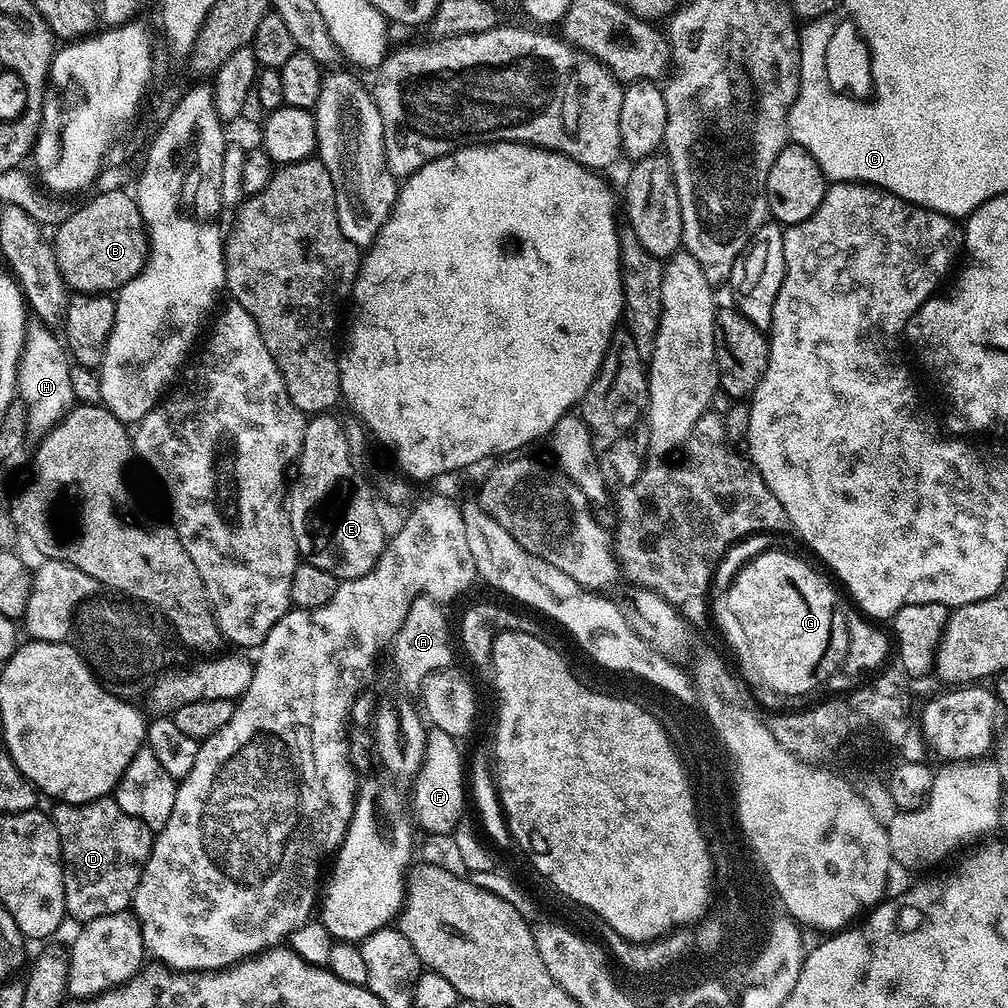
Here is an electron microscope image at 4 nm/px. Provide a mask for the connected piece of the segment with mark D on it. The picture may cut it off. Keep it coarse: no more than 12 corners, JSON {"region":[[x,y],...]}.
{"region":[[114,798],[57,803],[64,911],[131,909],[154,834]]}

